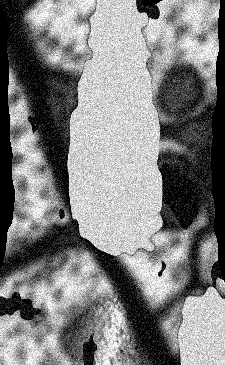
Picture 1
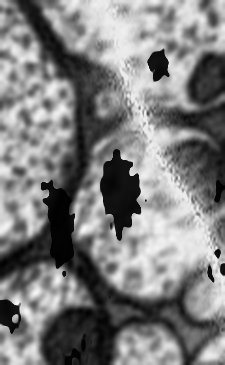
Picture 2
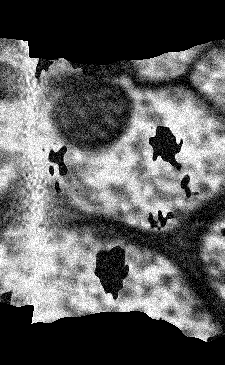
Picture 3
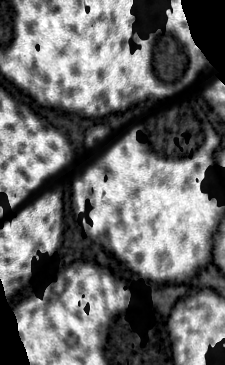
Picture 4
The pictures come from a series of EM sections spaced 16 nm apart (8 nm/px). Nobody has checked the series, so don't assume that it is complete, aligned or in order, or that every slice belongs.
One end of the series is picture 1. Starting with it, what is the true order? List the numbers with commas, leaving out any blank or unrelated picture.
1, 4, 2, 3

